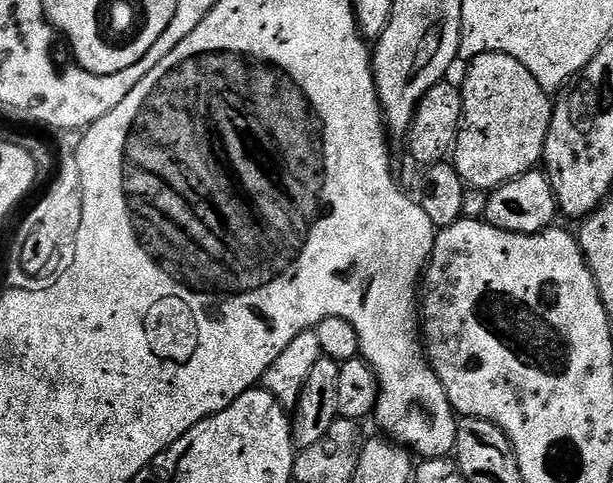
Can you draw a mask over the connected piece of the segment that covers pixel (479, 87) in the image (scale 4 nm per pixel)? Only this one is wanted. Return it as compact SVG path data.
M483 54L467 66L462 81L464 118L456 137L454 165L465 187L491 192L541 165L554 102L514 56Z

